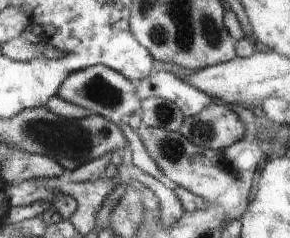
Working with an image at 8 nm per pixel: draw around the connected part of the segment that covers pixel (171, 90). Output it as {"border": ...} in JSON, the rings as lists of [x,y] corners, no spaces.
{"border":[[[155,70],[148,78],[136,82],[136,92],[141,100],[148,97],[160,97],[174,101],[185,117],[202,112],[215,100],[205,92],[192,88],[184,80],[176,78],[166,71]]]}

